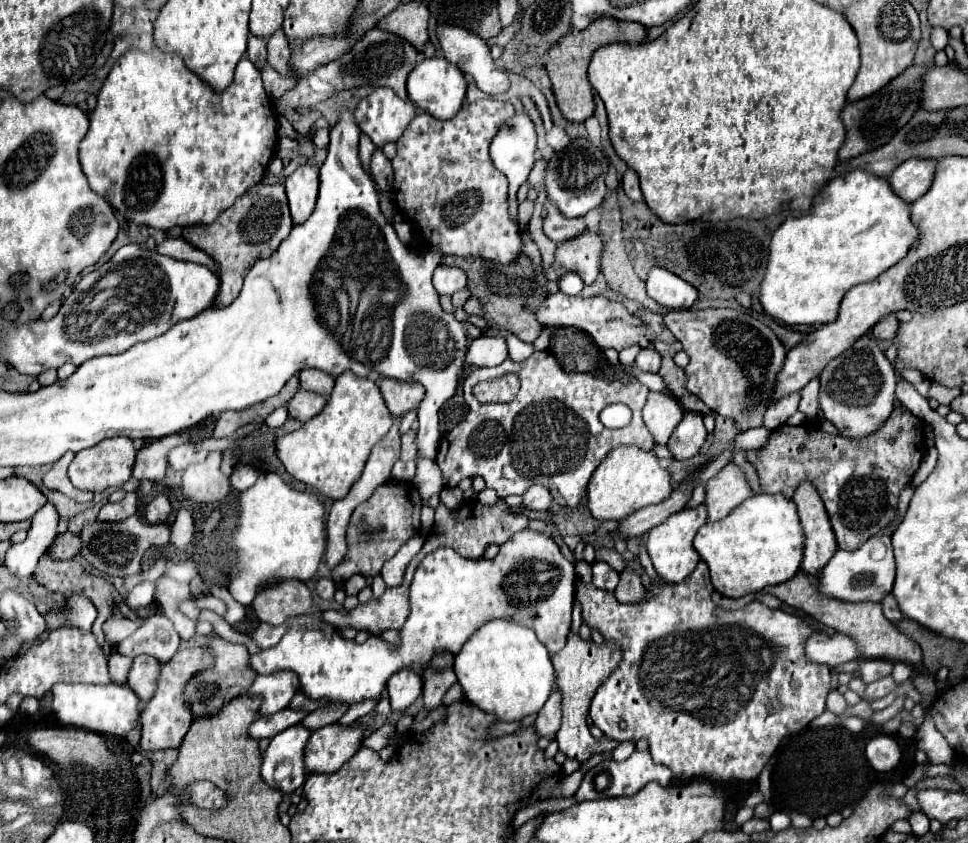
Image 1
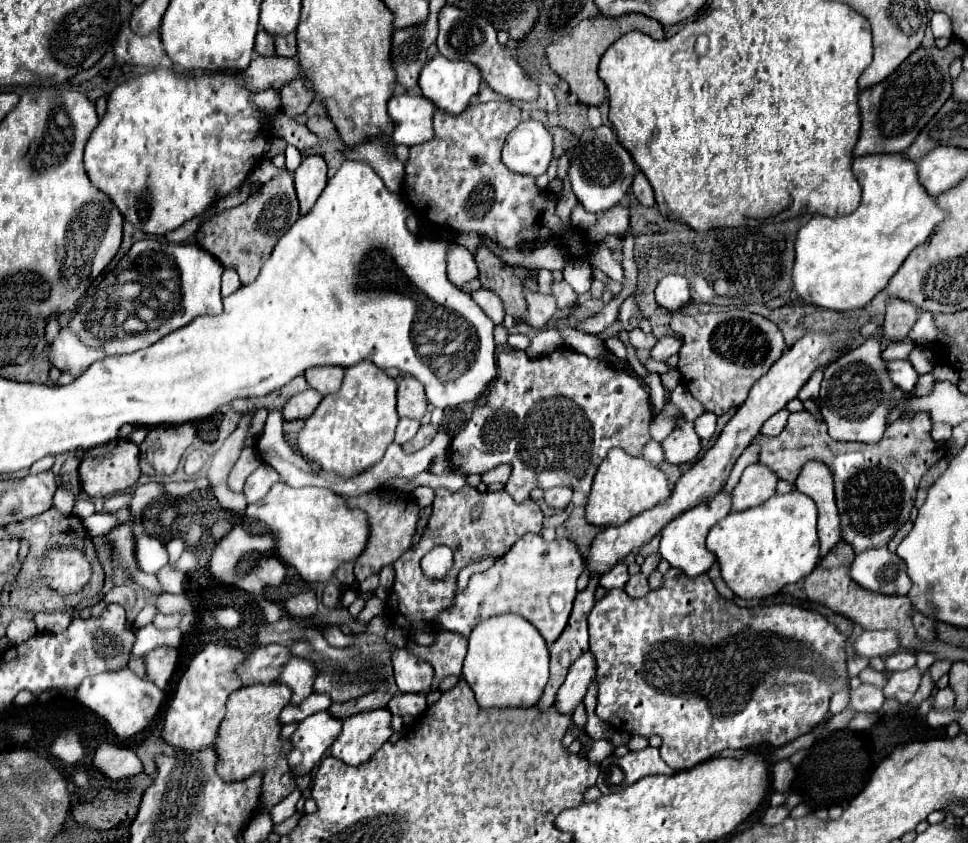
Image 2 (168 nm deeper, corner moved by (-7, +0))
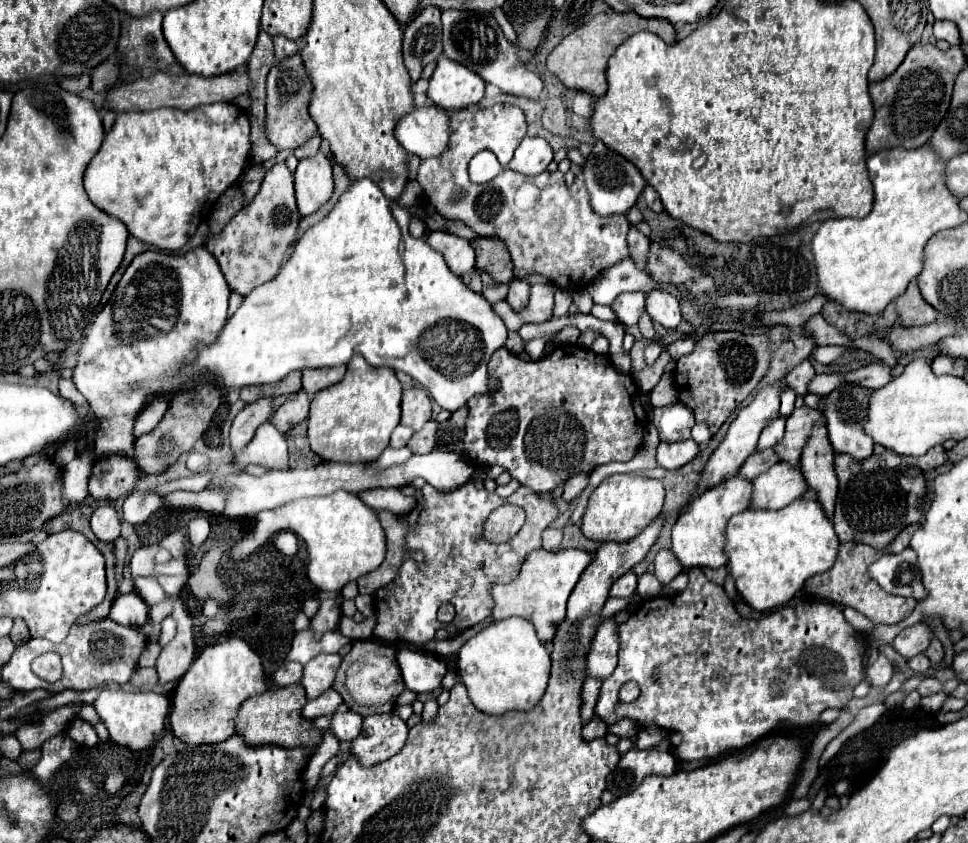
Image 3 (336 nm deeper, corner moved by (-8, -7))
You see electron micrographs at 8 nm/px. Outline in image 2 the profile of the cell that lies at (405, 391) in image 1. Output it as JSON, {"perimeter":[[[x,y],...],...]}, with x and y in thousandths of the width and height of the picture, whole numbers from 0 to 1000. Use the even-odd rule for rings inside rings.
{"perimeter":[[[419,445],[411,454],[411,492],[424,497],[436,497],[440,490],[440,469],[434,452]]]}

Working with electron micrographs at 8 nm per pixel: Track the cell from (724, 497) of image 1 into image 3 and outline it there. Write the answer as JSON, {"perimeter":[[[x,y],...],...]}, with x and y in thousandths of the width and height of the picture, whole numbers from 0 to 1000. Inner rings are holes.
{"perimeter":[[[805,548],[801,553],[796,553],[792,560],[784,562],[780,569],[778,569],[778,595],[776,595],[776,603],[794,603],[794,605],[805,605],[805,603],[811,603],[813,598],[817,598],[819,593],[827,591],[832,584],[834,584],[834,572],[830,567],[830,560],[827,560],[827,550],[811,550],[811,548]]]}

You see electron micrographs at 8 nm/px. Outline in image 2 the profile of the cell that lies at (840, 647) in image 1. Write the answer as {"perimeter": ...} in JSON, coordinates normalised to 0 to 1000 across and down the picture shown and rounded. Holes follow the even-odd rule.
{"perimeter":[[[893,749],[880,758],[880,772],[888,779],[915,779],[928,772],[928,756],[921,749]]]}

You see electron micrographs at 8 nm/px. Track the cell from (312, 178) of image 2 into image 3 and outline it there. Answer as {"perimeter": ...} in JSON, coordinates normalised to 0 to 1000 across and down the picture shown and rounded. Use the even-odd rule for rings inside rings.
{"perimeter":[[[327,180],[323,187],[309,190],[305,202],[305,235],[311,256],[327,251],[344,233],[342,190],[336,180]]]}

